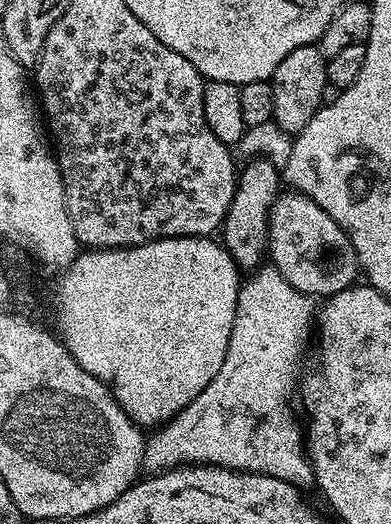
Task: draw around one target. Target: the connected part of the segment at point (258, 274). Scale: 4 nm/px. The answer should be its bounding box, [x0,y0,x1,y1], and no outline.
[143,264,318,488]

